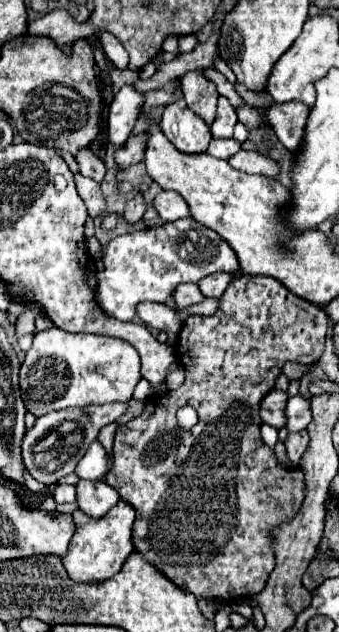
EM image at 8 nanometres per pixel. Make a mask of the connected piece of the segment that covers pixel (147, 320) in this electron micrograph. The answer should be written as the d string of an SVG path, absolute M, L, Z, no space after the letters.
M141 303L137 307L137 315L141 317L141 321L147 325L147 327L153 327L153 329L159 329L159 331L167 331L169 335L169 347L173 349L175 347L175 337L179 335L179 329L183 327L183 321L179 319L179 311L177 309L171 309L163 303Z

